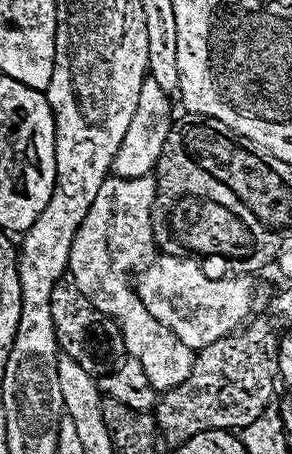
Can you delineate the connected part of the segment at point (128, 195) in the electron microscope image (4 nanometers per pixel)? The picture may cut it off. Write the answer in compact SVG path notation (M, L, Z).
M115 175L106 178L103 186L99 186L99 194L95 194L95 202L91 202L91 210L87 210L87 218L83 218L83 222L75 234L75 242L71 242L67 272L75 282L75 286L79 286L79 290L83 290L83 294L91 302L91 306L95 306L102 316L108 316L110 320L117 323L125 343L125 352L142 364L147 382L158 393L162 393L169 388L179 386L179 382L183 382L187 378L187 374L191 372L195 352L194 349L183 346L183 342L179 342L179 338L171 329L163 326L163 322L159 322L149 313L147 306L143 306L143 302L137 296L134 285L131 283L131 273L142 262L150 259L149 251L154 251L155 248L151 214L156 193L157 181L152 175L130 180Z

